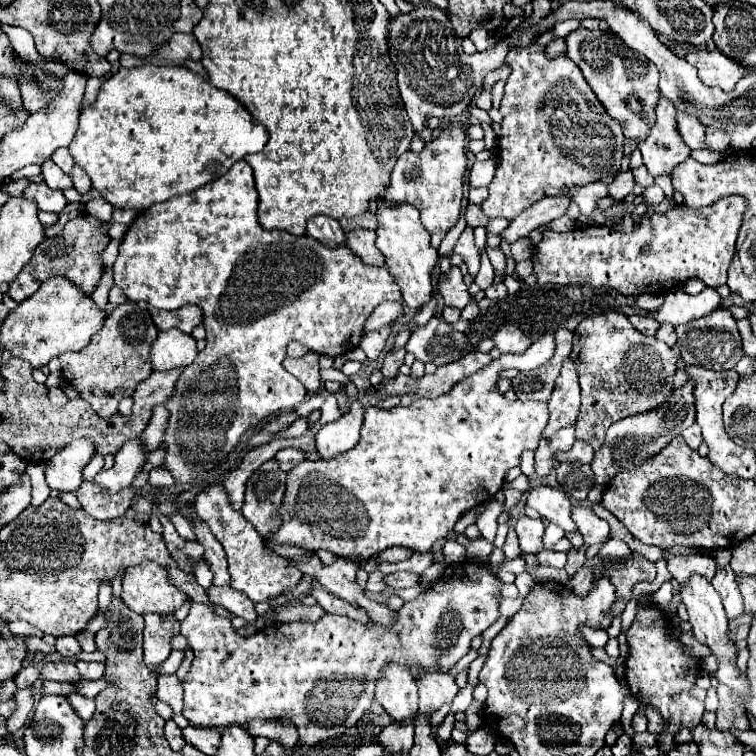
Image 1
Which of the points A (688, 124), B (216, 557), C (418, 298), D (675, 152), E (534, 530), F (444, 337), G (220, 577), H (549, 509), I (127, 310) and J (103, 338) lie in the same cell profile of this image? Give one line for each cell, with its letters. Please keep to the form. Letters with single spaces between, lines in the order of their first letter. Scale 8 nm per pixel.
A
B G
C
D
E
F
H
I J

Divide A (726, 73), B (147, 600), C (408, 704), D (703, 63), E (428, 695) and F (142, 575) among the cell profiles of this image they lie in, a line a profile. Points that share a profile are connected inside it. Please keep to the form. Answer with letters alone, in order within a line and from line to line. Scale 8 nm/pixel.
A D
B F
C
E

